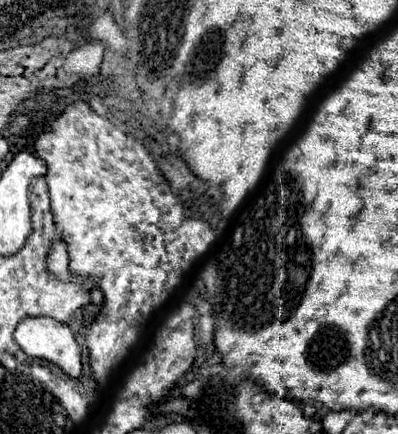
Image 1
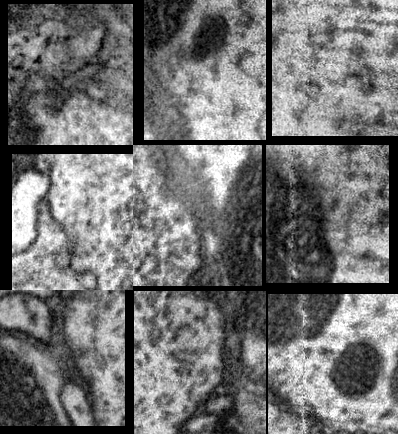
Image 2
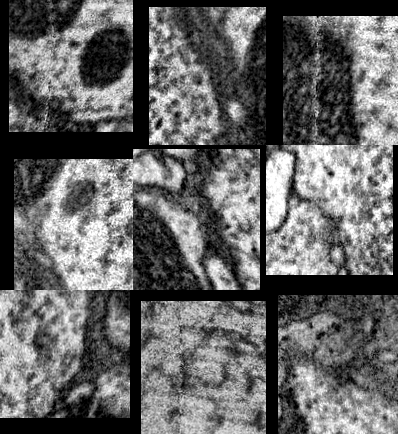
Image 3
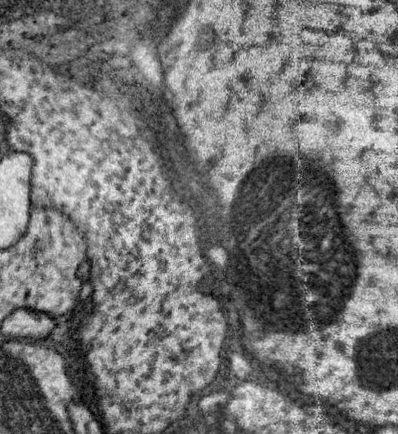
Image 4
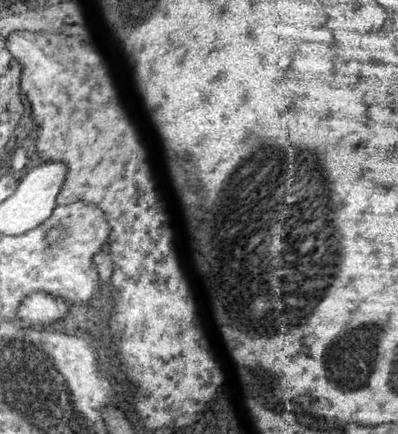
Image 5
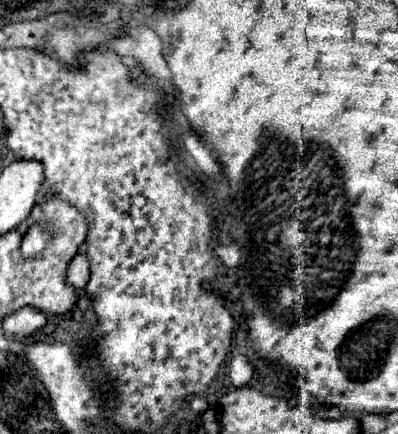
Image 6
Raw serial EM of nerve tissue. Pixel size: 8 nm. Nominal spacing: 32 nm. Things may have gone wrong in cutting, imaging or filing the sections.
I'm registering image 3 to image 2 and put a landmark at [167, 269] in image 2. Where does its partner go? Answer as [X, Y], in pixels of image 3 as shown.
[187, 128]

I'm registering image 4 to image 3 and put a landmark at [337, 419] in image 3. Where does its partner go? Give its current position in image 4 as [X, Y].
[55, 115]

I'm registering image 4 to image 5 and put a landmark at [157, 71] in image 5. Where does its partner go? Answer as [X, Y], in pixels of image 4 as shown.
[194, 64]

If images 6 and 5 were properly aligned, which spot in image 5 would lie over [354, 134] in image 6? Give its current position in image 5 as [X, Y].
[342, 137]

